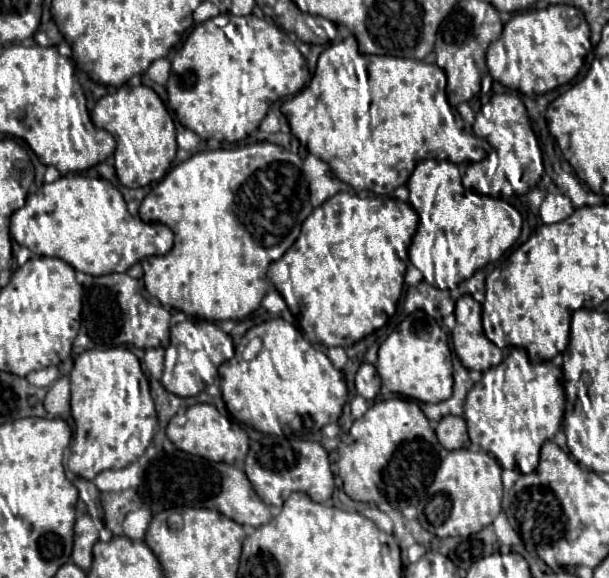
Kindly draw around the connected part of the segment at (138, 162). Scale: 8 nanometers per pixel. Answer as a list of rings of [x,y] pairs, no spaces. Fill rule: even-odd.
[[[122,85],[112,95],[98,99],[92,109],[96,127],[106,129],[116,139],[116,175],[124,187],[144,187],[160,181],[176,157],[176,127],[162,99],[146,85]]]

